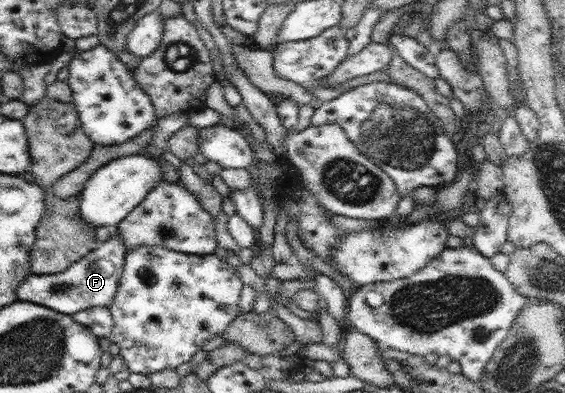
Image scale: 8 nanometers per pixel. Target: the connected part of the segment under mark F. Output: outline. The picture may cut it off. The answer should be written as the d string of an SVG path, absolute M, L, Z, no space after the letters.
M117 225L113 228L114 233L110 239L99 243L97 248L64 271L57 274L28 274L18 286L18 300L42 304L68 315L92 306L106 306L110 309L110 302L118 290L118 280L124 271L126 255L124 239L117 230Z

